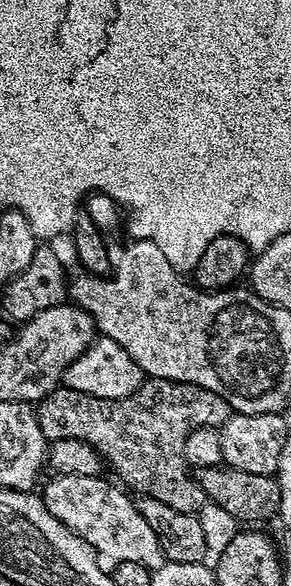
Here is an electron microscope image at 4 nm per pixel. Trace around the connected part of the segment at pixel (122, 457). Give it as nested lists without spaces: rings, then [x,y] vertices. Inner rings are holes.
[[[149,378],[134,393],[130,393],[130,397],[121,399],[94,397],[90,393],[82,393],[78,389],[60,385],[47,397],[41,399],[36,407],[38,425],[45,439],[86,441],[86,445],[93,447],[107,466],[108,463],[112,466],[113,473],[121,479],[119,482],[129,492],[146,499],[162,501],[162,505],[170,505],[170,509],[178,509],[178,513],[191,515],[199,513],[206,500],[202,485],[190,474],[190,468],[184,461],[186,437],[199,427],[219,428],[220,424],[226,422],[229,414],[228,403],[222,401],[218,393],[210,393],[210,389],[202,389],[202,385],[154,378]]]

